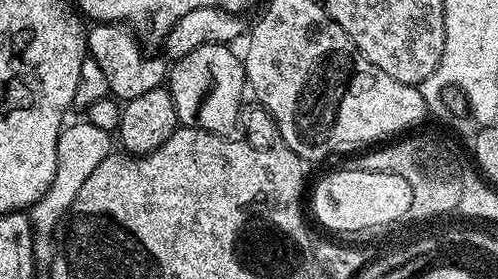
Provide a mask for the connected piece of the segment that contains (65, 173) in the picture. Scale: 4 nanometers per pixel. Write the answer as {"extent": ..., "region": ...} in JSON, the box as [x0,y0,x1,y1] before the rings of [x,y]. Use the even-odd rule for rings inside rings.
{"extent":[29,119,113,226],"region":[[[85,119],[73,121],[64,124],[59,131],[57,171],[53,175],[53,183],[49,183],[49,191],[45,191],[45,195],[41,195],[41,199],[29,210],[32,226],[55,225],[58,221],[60,224],[71,210],[73,199],[77,199],[77,191],[81,191],[85,179],[89,179],[89,175],[93,175],[93,170],[100,165],[101,159],[105,159],[113,151],[112,134],[101,131],[101,127],[93,127],[93,123]]]}

